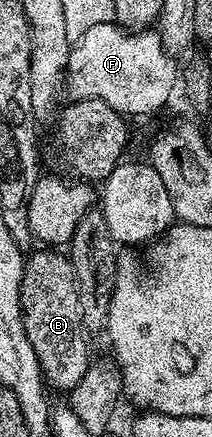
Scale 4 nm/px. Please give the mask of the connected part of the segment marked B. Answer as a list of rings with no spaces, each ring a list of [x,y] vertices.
[[[55,249],[39,250],[43,251],[34,250],[24,262],[19,292],[22,321],[26,338],[32,344],[42,367],[44,380],[50,388],[55,387],[67,393],[84,378],[91,362],[80,293],[70,258]]]

